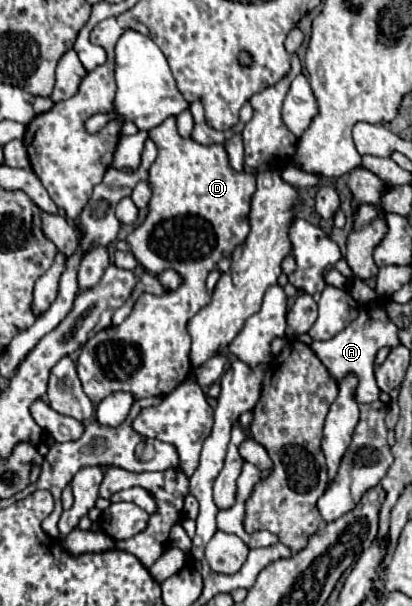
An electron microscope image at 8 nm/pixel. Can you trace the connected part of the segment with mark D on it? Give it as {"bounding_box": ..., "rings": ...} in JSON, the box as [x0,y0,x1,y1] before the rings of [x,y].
{"bounding_box":[76,116,254,404],"rings":[[[168,116],[158,128],[152,128],[148,134],[150,134],[150,138],[154,140],[154,144],[158,146],[158,158],[156,158],[154,164],[150,166],[150,178],[148,178],[148,180],[150,180],[150,188],[152,188],[152,198],[150,198],[150,204],[148,204],[150,212],[148,212],[146,220],[144,220],[132,234],[126,236],[126,244],[130,246],[132,256],[146,268],[146,271],[158,274],[166,270],[166,268],[172,268],[172,270],[176,270],[176,272],[182,274],[184,282],[182,282],[182,286],[180,286],[178,290],[166,292],[164,296],[156,296],[149,293],[142,294],[140,298],[136,300],[136,304],[134,304],[134,308],[132,308],[132,314],[130,314],[120,326],[108,326],[108,328],[104,328],[104,330],[96,332],[96,334],[82,346],[82,352],[80,352],[80,356],[78,356],[76,368],[78,368],[78,376],[80,376],[80,380],[82,380],[84,392],[86,392],[86,396],[88,396],[94,404],[98,404],[100,400],[104,400],[104,398],[110,396],[112,392],[120,392],[120,390],[122,390],[122,392],[130,392],[130,394],[134,396],[134,400],[148,398],[148,396],[160,396],[160,398],[162,398],[162,396],[170,394],[178,384],[182,384],[182,382],[186,380],[186,376],[188,376],[188,372],[190,372],[190,368],[192,368],[190,358],[188,358],[188,356],[190,356],[190,336],[188,336],[188,332],[186,332],[186,324],[188,324],[188,320],[202,308],[202,304],[208,304],[208,300],[210,300],[210,294],[206,292],[206,276],[216,268],[216,264],[218,264],[220,258],[232,256],[234,248],[236,248],[238,244],[242,244],[242,242],[246,240],[248,232],[250,232],[248,214],[250,214],[250,200],[252,200],[252,194],[254,194],[254,174],[232,170],[230,164],[228,164],[226,150],[224,150],[222,144],[202,146],[202,144],[198,144],[198,142],[194,142],[194,140],[184,140],[184,138],[178,134],[178,130],[176,130],[176,118],[174,118],[174,116]]]}

